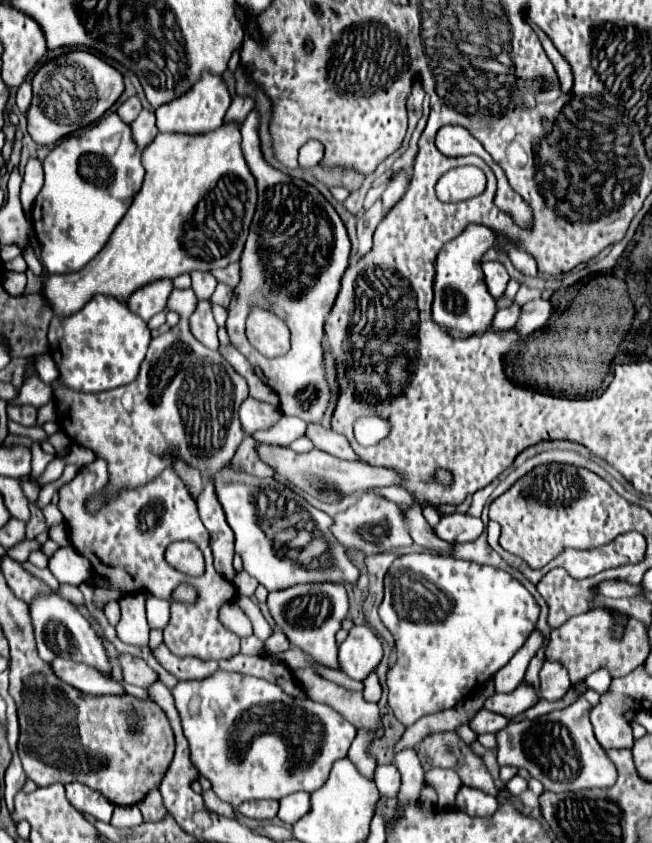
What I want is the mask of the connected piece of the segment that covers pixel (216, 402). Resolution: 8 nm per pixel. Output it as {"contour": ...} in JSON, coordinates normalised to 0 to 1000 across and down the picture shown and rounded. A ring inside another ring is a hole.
{"contour":[[[296,343],[262,345],[256,367],[275,371],[275,383],[262,393],[232,402],[225,423],[204,454],[158,466],[109,464],[94,450],[78,454],[94,511],[109,523],[143,533],[149,542],[167,549],[167,585],[192,578],[213,578],[238,568],[265,549],[259,542],[262,533],[290,552],[305,554],[314,566],[336,559],[354,544],[360,554],[391,566],[422,563],[422,559],[397,544],[394,526],[376,518],[367,502],[367,480],[382,469],[379,452],[339,423],[339,419],[311,412],[290,393],[290,374],[301,363]],[[189,471],[195,471],[201,480],[192,480]]]}

